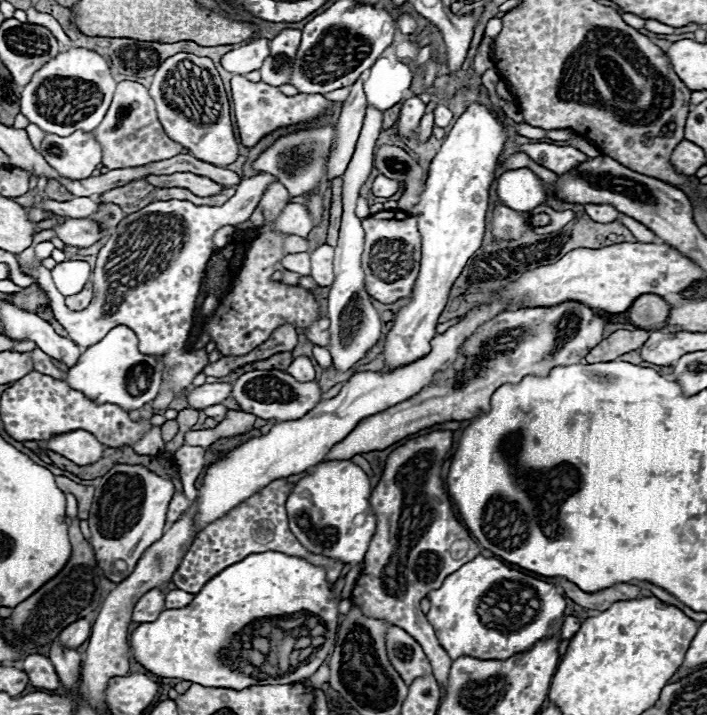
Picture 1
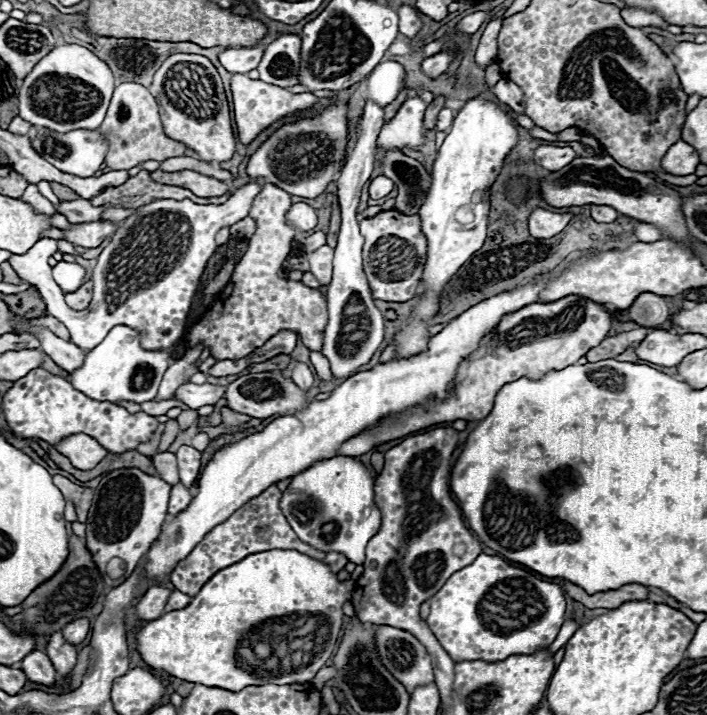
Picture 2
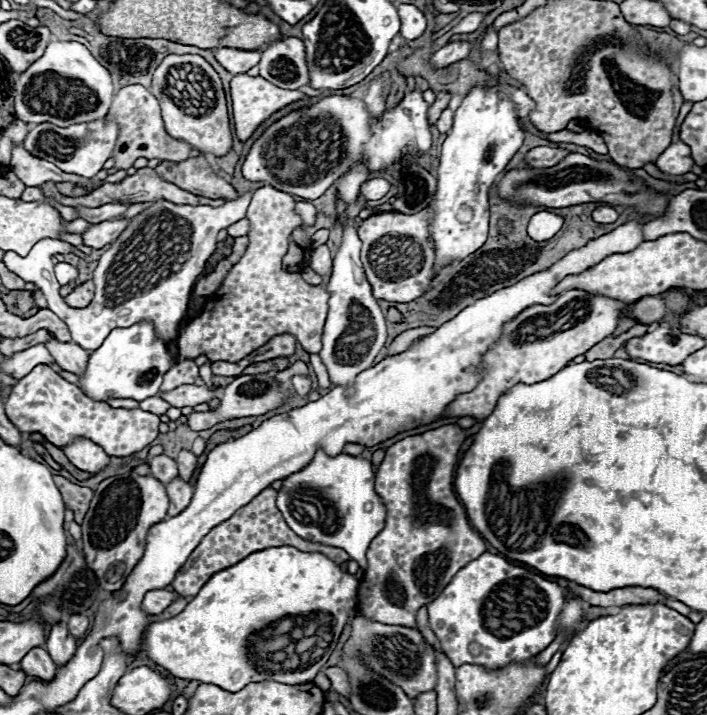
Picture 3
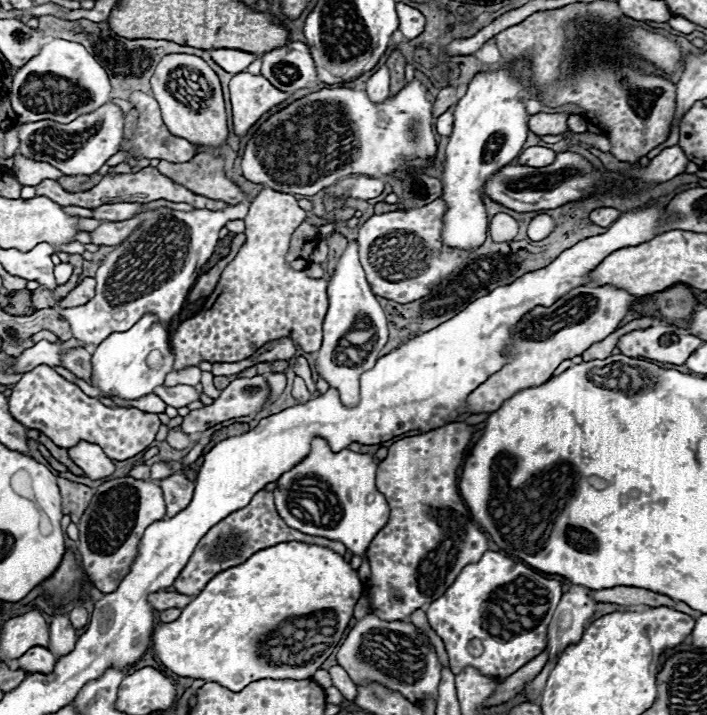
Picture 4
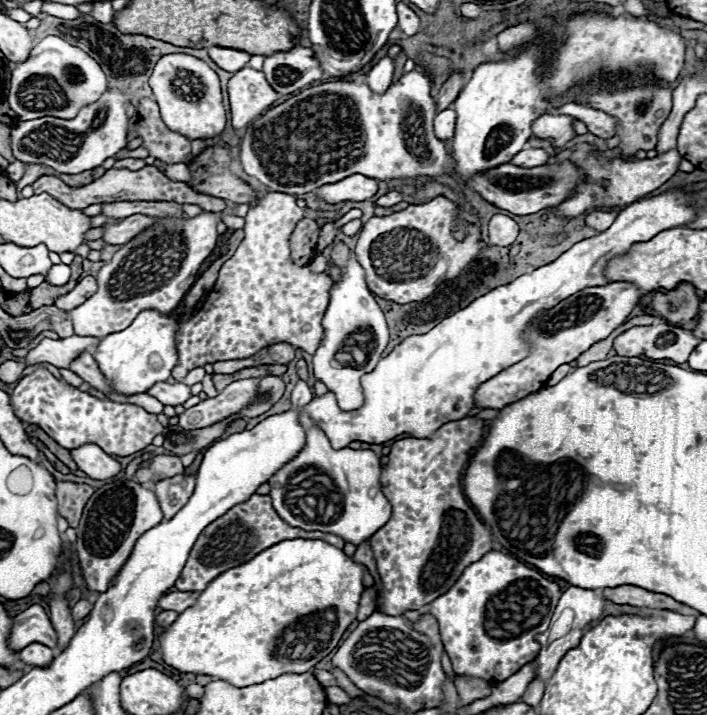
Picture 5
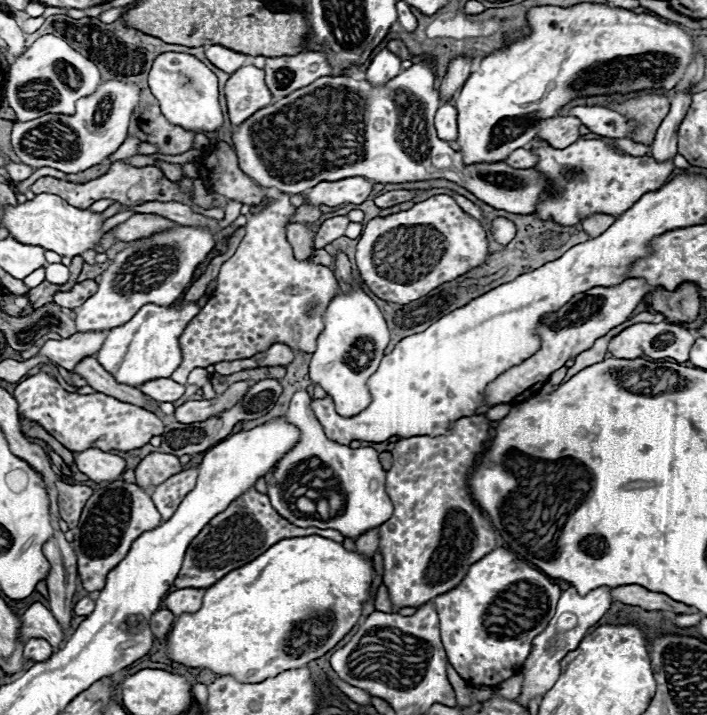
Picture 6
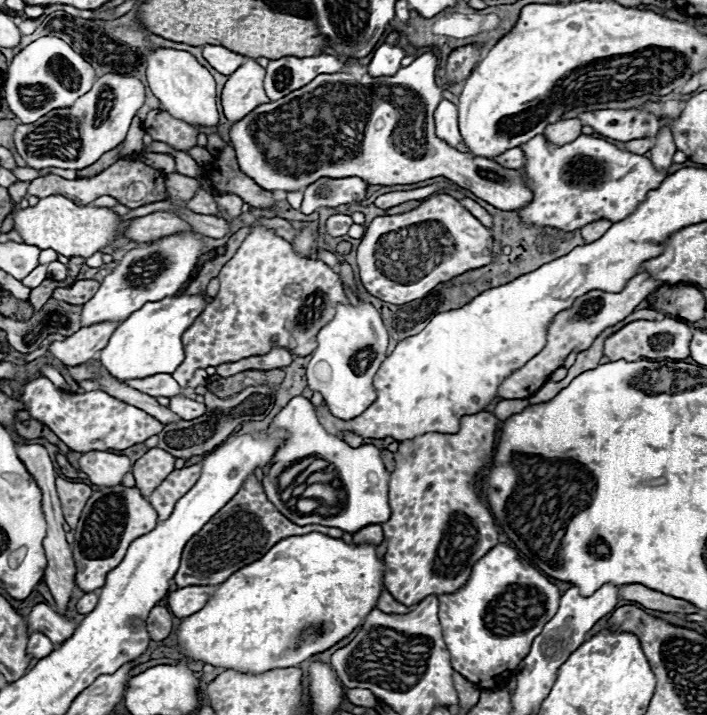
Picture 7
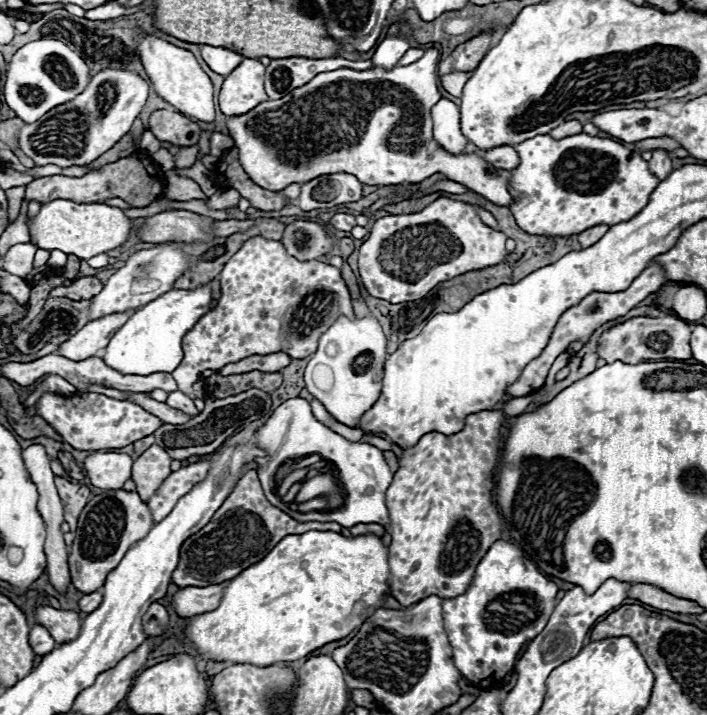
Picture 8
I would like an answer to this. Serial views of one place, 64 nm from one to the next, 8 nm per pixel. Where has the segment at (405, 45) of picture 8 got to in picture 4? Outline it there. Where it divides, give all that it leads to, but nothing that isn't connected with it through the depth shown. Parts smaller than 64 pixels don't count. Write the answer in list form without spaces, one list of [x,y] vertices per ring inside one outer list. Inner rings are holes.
[[[380,66],[366,82],[366,92],[370,96],[370,100],[374,102],[382,102],[388,94],[390,94],[390,70],[388,66]]]

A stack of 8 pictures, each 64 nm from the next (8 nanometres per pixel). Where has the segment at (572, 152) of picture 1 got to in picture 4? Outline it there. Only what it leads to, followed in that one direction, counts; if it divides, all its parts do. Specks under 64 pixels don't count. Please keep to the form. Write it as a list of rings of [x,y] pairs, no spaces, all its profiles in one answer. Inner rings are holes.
[[[532,146],[526,148],[520,156],[518,156],[518,164],[534,164],[534,168],[538,168],[538,164],[550,164],[550,160],[554,160],[556,152],[542,148],[542,146]]]

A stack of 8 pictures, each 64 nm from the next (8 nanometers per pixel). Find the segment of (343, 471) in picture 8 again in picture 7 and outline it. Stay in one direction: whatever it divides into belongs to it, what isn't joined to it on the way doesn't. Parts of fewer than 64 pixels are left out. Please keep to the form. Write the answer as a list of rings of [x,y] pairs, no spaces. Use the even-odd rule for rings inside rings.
[[[296,396],[292,398],[280,412],[278,416],[274,416],[272,424],[268,426],[266,432],[276,432],[276,430],[286,430],[288,436],[280,442],[276,454],[272,456],[270,464],[264,466],[264,490],[268,494],[268,498],[278,506],[278,510],[288,516],[290,520],[294,520],[296,524],[322,524],[322,526],[334,526],[334,528],[342,528],[344,532],[356,532],[368,524],[384,524],[390,518],[390,506],[388,506],[388,482],[390,482],[390,472],[384,468],[382,458],[380,458],[380,450],[374,444],[362,444],[358,448],[348,446],[342,438],[326,432],[322,428],[322,424],[316,418],[314,406],[308,398],[304,396]],[[308,456],[318,456],[322,460],[328,460],[330,464],[336,466],[336,474],[342,482],[344,494],[346,494],[346,502],[344,508],[334,514],[334,516],[320,516],[320,514],[300,514],[294,512],[292,506],[288,506],[286,502],[280,500],[278,494],[278,474],[284,472],[288,466],[292,466],[294,462],[308,458]]]

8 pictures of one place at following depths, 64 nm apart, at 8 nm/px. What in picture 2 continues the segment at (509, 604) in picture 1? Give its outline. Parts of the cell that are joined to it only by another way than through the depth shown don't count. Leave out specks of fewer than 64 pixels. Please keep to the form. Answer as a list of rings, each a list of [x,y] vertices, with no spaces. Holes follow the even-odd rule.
[[[480,554],[472,564],[450,576],[450,580],[440,588],[440,592],[430,598],[430,616],[426,622],[454,662],[502,662],[510,656],[530,654],[548,648],[564,622],[564,610],[564,590],[558,584],[544,582],[522,568],[514,568],[500,556]]]

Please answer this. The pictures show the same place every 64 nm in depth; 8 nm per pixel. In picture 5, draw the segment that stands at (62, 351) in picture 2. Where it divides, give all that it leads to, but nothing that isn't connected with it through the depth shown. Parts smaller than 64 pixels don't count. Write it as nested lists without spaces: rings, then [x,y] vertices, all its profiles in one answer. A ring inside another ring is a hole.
[[[82,352],[82,354],[78,356],[78,360],[74,360],[74,362],[70,364],[70,370],[76,372],[84,382],[88,382],[88,384],[90,384],[92,388],[96,388],[96,390],[100,390],[100,392],[104,392],[104,394],[118,394],[118,392],[106,382],[104,374],[100,372],[100,368],[98,368],[98,364],[96,364],[96,360],[94,360],[94,356],[92,356],[90,352]]]

